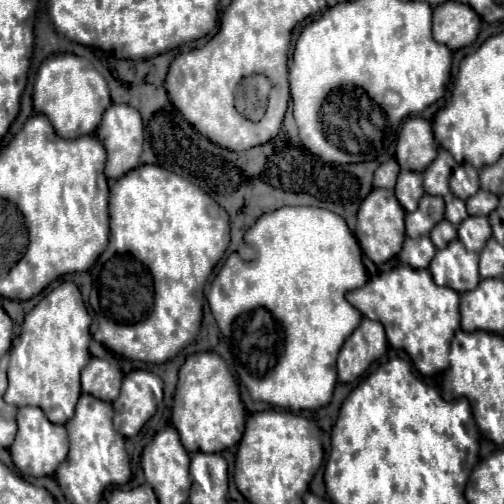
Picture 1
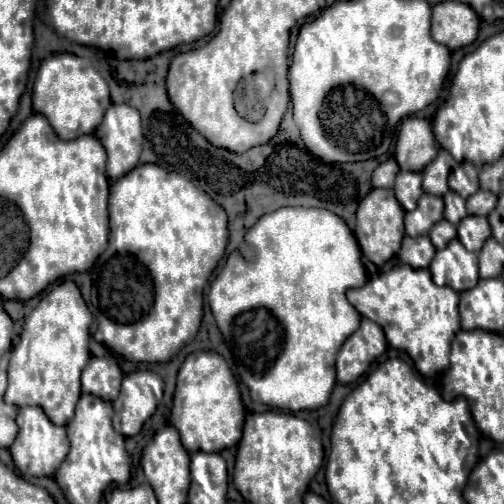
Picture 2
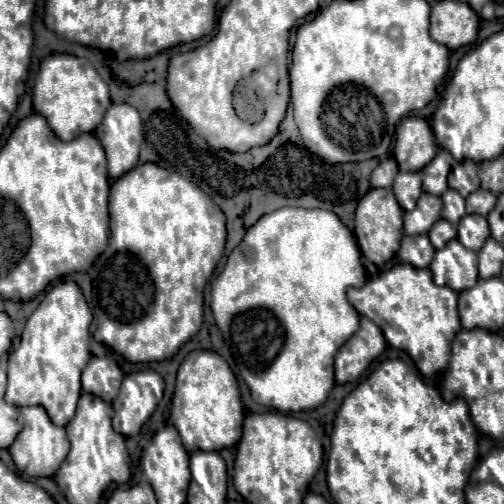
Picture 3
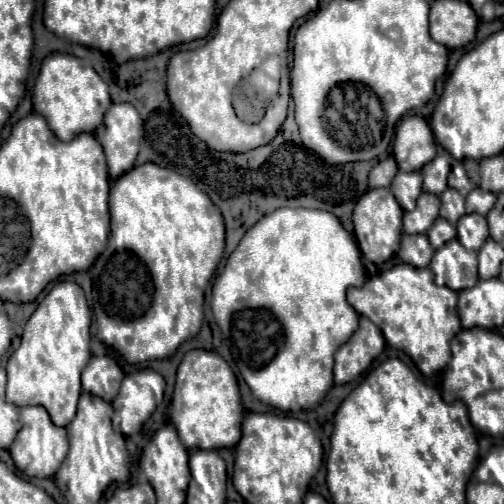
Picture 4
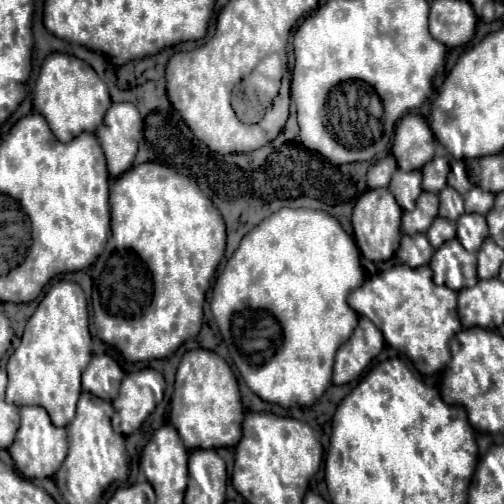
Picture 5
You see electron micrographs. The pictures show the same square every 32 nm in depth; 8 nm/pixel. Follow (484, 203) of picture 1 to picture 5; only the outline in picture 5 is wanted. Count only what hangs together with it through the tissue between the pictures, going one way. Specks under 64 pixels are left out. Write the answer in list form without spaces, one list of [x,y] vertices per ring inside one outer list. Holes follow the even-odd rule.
[[[472,188],[466,196],[464,196],[464,204],[466,204],[466,212],[480,212],[486,214],[492,204],[494,204],[494,194],[484,192],[482,188]]]

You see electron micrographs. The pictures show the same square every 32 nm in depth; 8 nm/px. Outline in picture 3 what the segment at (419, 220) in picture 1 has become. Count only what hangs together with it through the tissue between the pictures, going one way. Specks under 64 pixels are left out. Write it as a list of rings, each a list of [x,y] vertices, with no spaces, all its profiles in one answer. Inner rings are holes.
[[[424,192],[416,208],[404,214],[404,232],[410,236],[426,234],[432,228],[432,224],[440,218],[440,208],[442,208],[442,200],[438,196]]]

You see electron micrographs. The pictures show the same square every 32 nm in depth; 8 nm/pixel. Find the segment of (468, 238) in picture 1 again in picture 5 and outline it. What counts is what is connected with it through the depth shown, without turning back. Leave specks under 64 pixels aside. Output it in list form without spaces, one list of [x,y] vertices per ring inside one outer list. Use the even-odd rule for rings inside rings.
[[[464,214],[456,222],[456,238],[468,252],[478,252],[486,236],[488,236],[488,224],[482,214]]]

